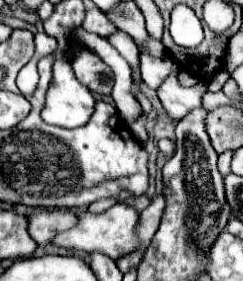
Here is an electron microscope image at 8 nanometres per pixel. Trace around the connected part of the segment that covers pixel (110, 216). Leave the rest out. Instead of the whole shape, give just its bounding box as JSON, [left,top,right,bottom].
[52,203,142,261]

